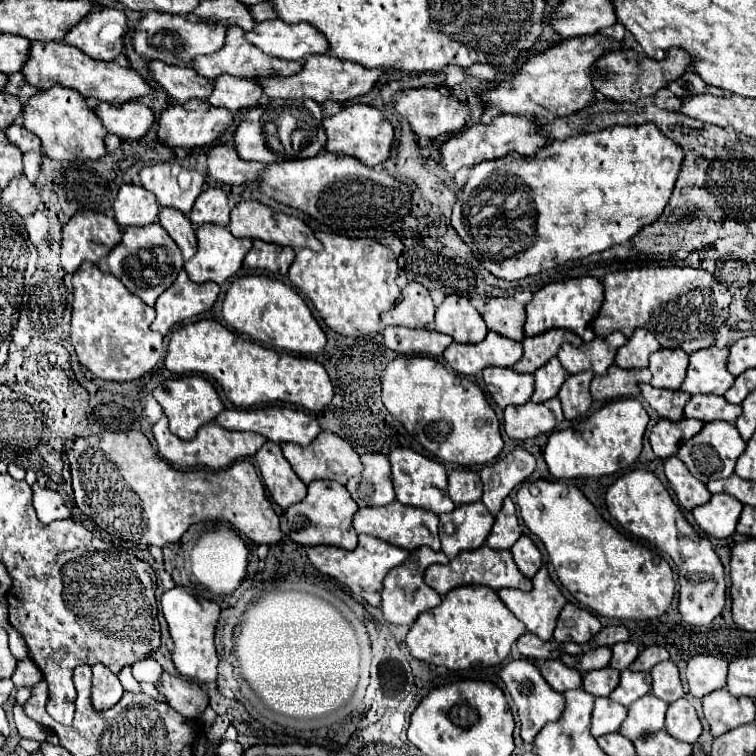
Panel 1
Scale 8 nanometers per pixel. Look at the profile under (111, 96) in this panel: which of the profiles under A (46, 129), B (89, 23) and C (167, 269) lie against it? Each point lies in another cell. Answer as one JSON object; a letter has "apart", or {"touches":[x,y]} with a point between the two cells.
{"A":{"touches":[68,88]},"B":{"touches":[84,52]},"C":"apart"}

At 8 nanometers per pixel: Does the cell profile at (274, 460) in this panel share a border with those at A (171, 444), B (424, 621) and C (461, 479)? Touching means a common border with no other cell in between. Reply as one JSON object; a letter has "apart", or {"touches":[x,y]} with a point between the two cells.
{"A":{"touches":[261,448]},"B":"apart","C":"apart"}

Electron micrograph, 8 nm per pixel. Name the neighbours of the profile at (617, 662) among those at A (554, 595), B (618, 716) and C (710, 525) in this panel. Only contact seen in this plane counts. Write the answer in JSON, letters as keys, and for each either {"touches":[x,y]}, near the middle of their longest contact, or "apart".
{"A":"apart","B":"apart","C":"apart"}

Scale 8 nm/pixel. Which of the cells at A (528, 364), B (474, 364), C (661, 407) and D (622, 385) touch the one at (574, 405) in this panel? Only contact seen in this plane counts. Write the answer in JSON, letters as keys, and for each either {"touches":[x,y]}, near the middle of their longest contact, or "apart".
{"A":"apart","B":"apart","C":"apart","D":{"touches":[589,389]}}

